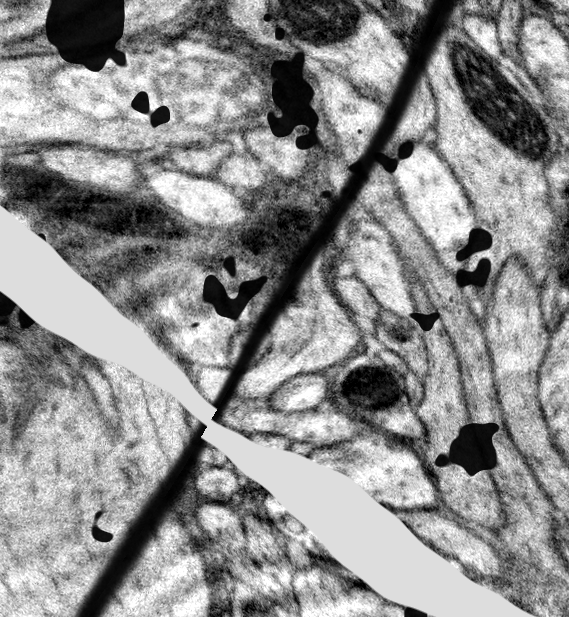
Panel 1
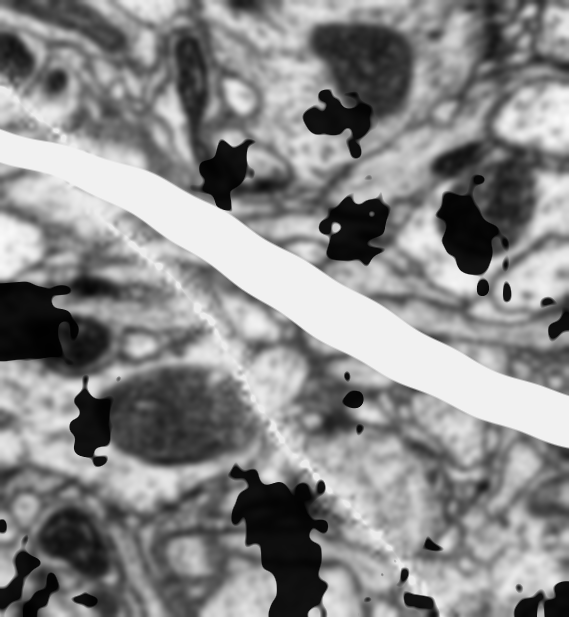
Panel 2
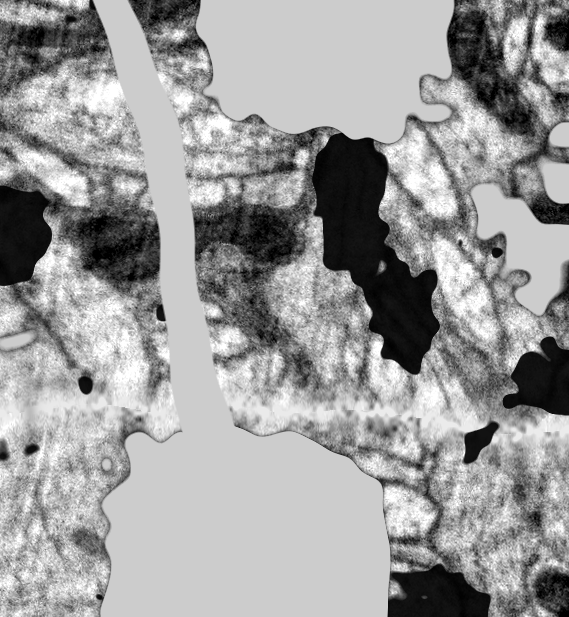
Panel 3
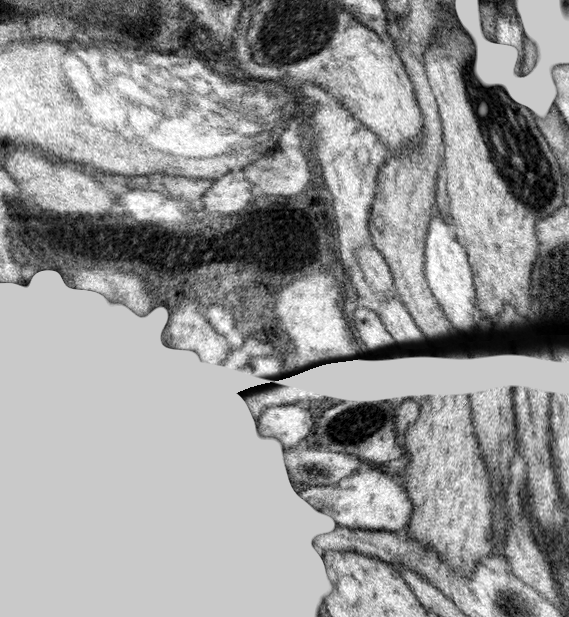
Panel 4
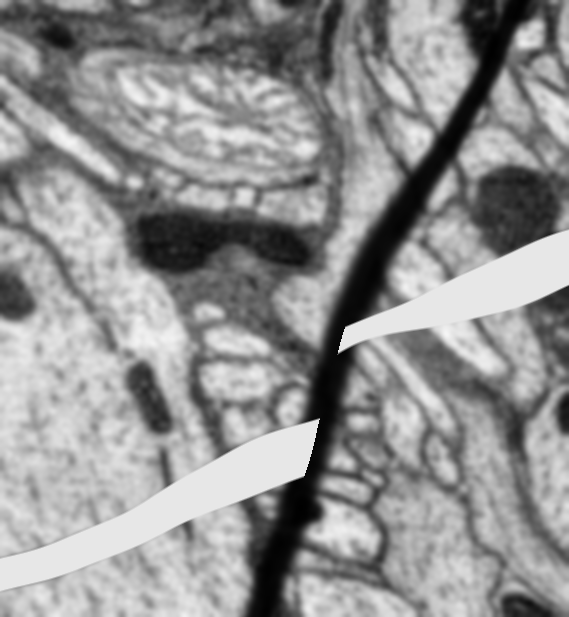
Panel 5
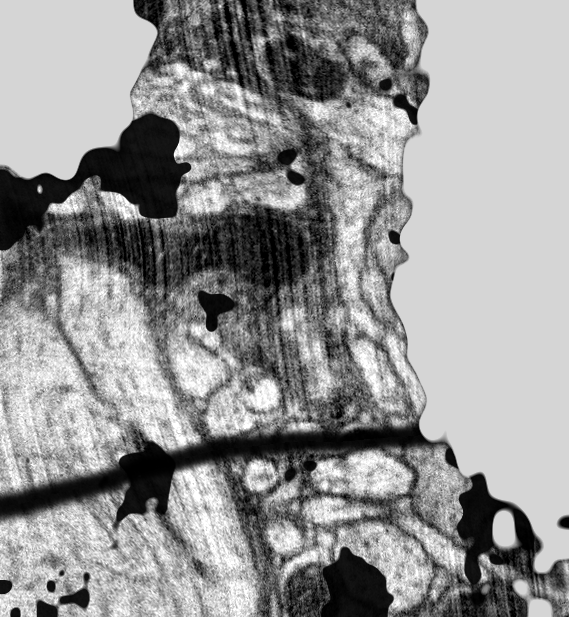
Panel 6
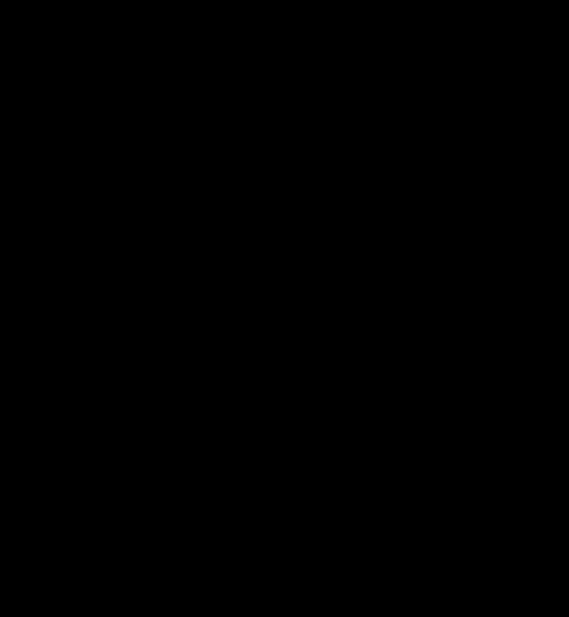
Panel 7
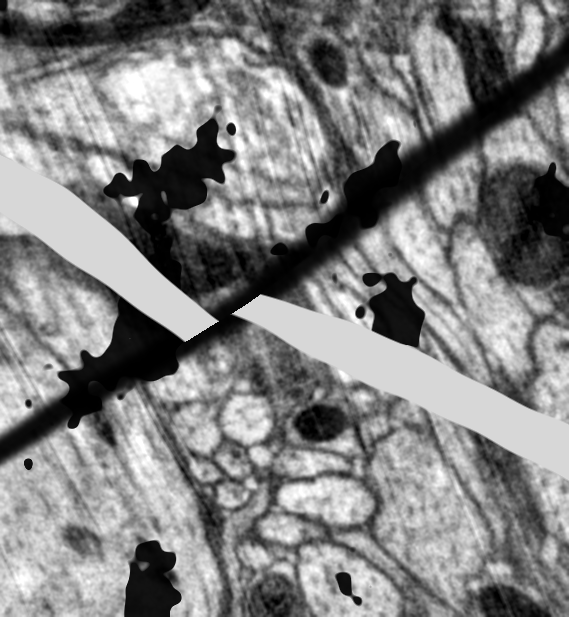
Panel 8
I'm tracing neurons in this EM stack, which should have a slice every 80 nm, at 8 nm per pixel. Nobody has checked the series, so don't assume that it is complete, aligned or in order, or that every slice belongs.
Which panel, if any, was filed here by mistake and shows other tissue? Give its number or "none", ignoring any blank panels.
2

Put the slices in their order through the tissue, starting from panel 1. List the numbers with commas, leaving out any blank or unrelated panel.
1, 4, 6, 8, 3, 5

